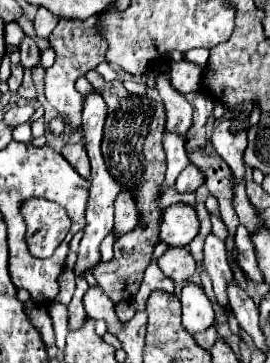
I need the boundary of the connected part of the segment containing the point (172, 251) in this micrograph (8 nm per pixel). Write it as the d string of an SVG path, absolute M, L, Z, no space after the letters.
M168 247L166 253L158 259L158 265L174 283L188 281L196 271L196 261L186 247Z

